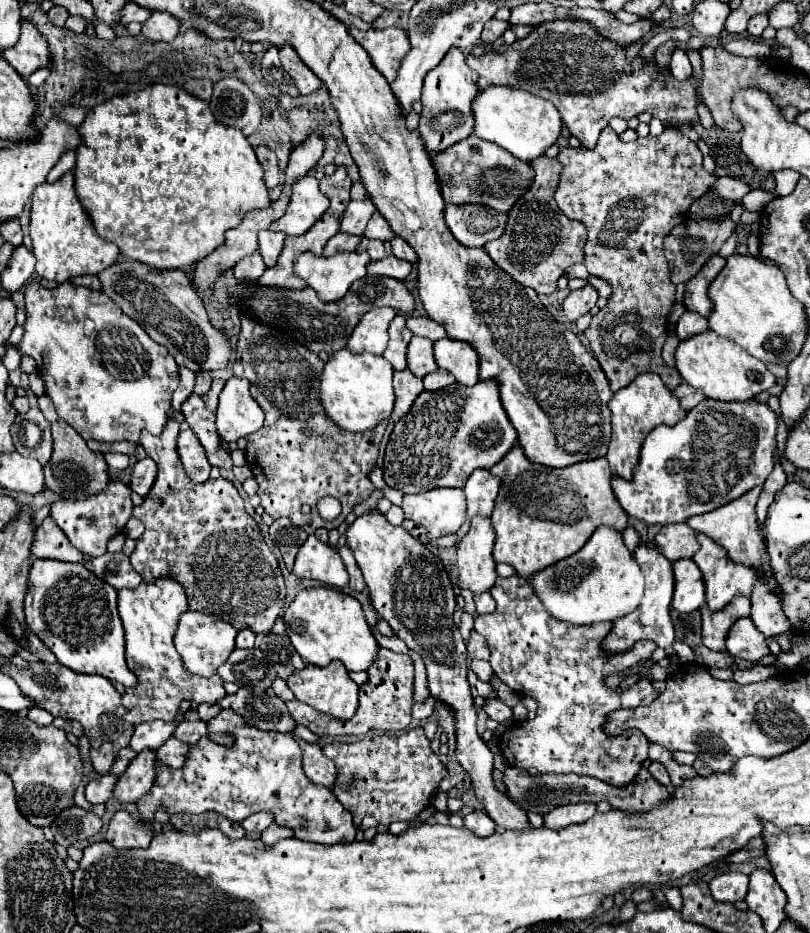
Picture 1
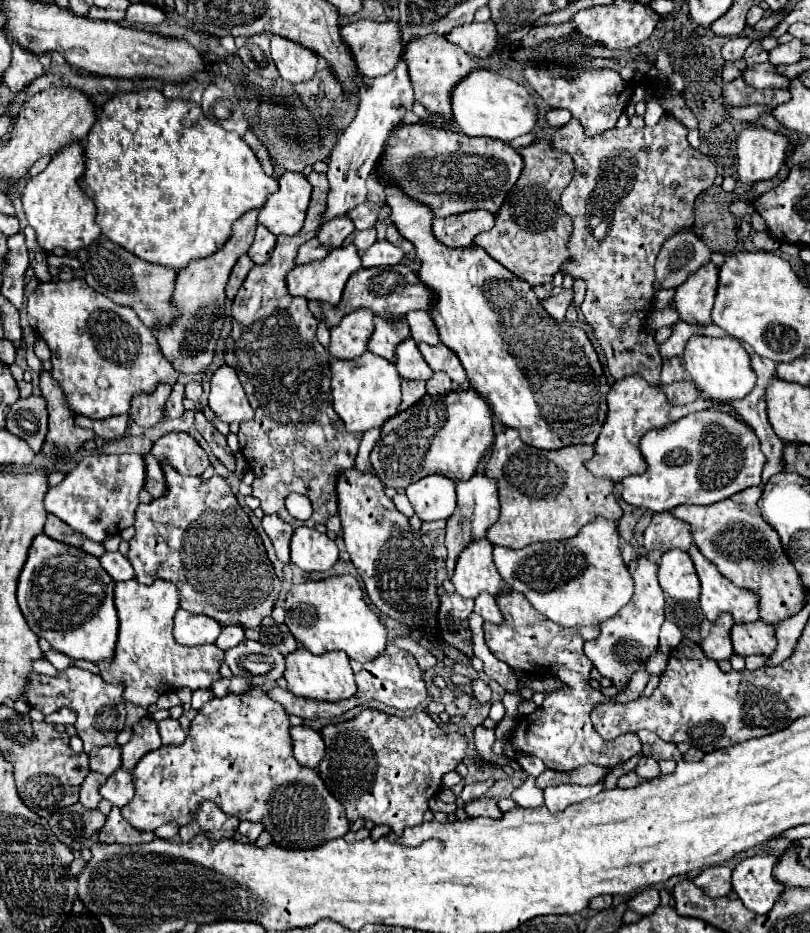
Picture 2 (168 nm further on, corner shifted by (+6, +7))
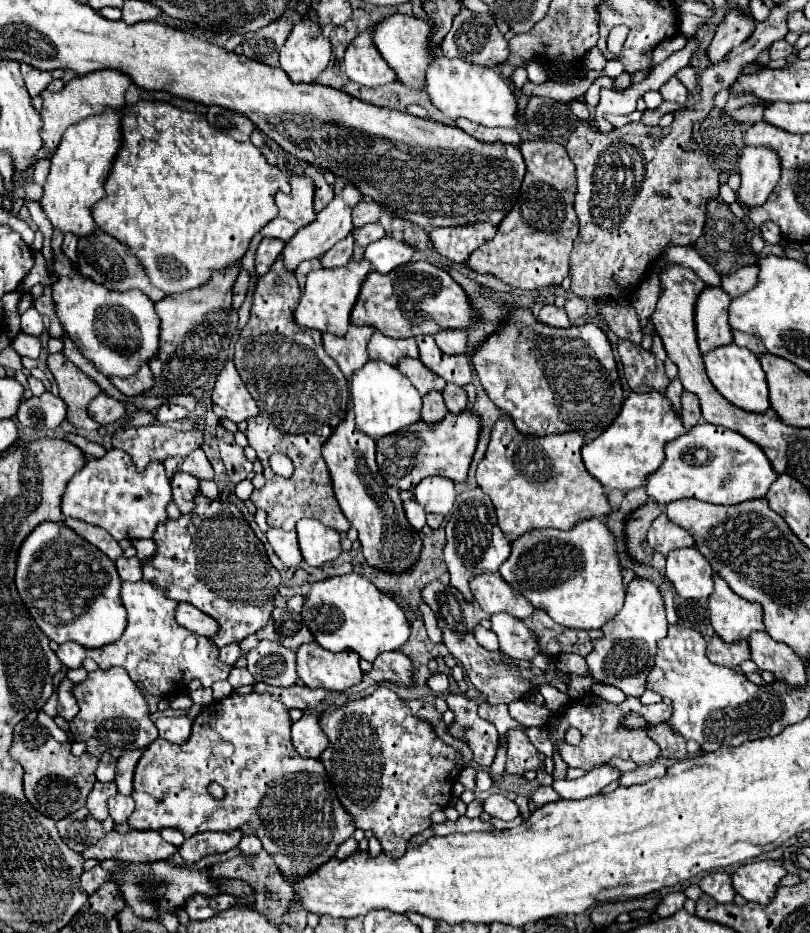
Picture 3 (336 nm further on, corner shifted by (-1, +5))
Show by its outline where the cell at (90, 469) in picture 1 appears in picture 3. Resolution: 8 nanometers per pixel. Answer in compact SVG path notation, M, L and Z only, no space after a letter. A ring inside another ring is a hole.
M61 352L51 354L47 358L47 366L57 380L59 398L67 406L65 420L71 422L75 428L99 430L99 424L87 416L87 404L101 392L101 388L81 370L77 370L77 366L65 360Z

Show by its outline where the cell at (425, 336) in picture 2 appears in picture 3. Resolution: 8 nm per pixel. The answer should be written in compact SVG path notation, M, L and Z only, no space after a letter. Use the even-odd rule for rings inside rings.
M441 330L433 338L445 354L467 352L467 332L465 330Z

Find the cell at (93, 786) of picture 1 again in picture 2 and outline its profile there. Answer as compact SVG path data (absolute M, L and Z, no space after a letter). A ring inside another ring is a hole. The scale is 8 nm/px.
M90 772L90 774L84 778L84 782L82 782L82 786L80 786L80 804L82 804L84 808L92 808L92 810L98 808L98 802L102 800L98 788L100 788L104 782L106 782L106 776L104 776L104 774L98 774L98 772Z

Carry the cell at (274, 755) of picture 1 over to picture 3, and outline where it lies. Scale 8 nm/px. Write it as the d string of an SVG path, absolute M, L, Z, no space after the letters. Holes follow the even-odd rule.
M251 692L245 696L231 694L205 706L195 718L193 732L185 744L177 746L157 738L143 752L135 768L131 794L135 800L135 810L127 818L127 824L133 830L155 832L163 828L175 828L185 838L207 830L239 828L243 834L255 832L287 880L305 876L319 864L325 864L331 856L335 856L337 846L355 832L355 824L329 784L323 764L319 760L299 756L299 752L293 748L291 724L289 710L283 708L283 704L269 692ZM211 782L217 782L225 788L223 800L215 800L207 792Z

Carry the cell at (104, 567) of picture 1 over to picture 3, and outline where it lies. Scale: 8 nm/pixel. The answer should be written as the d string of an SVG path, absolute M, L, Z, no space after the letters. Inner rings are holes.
M121 556L117 562L117 572L121 576L121 580L127 580L127 582L137 582L143 574L141 574L141 560L139 558L125 558Z

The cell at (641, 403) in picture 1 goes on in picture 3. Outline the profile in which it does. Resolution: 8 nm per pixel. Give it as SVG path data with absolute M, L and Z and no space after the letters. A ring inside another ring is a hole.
M631 392L625 398L621 412L613 420L613 424L599 438L585 444L581 454L585 468L605 488L631 490L643 486L647 476L663 464L665 460L663 446L681 434L685 434L685 426L679 414L675 414L675 408L667 396L659 392L647 392L647 394Z

